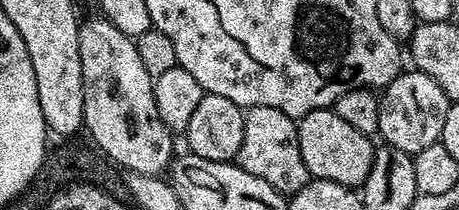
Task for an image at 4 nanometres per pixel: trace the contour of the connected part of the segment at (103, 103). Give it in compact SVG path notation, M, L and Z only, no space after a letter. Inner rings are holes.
M96 18L79 27L79 62L83 62L84 131L118 169L156 176L174 159L174 133L159 118L153 93L154 77L143 70L134 37ZM113 160L114 161L113 161ZM117 164L118 165L117 165ZM121 167L121 168L120 168Z

